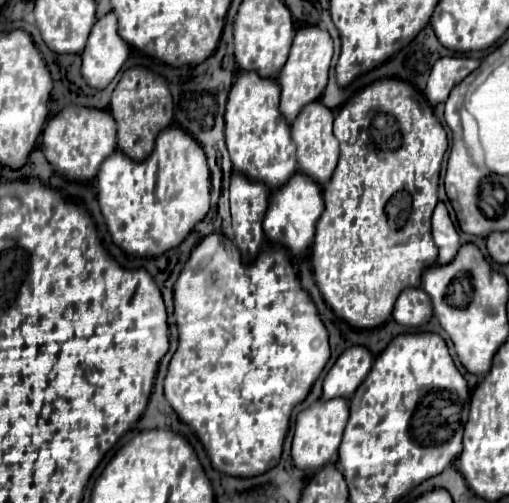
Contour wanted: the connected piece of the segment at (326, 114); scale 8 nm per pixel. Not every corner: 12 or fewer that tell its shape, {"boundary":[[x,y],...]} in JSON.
{"boundary":[[308,104],[292,124],[298,168],[324,186],[338,164],[334,112]]}

